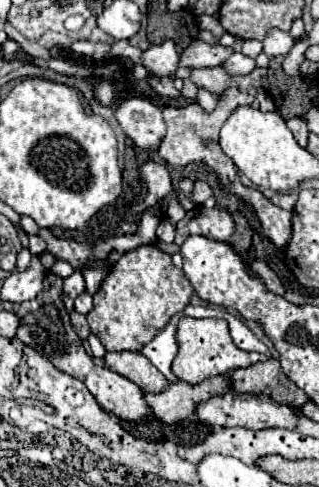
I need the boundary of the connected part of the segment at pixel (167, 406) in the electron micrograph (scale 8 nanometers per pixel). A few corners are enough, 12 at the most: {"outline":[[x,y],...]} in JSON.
{"outline":[[229,377],[169,383],[145,393],[163,423],[193,419],[197,403],[229,391]]}

